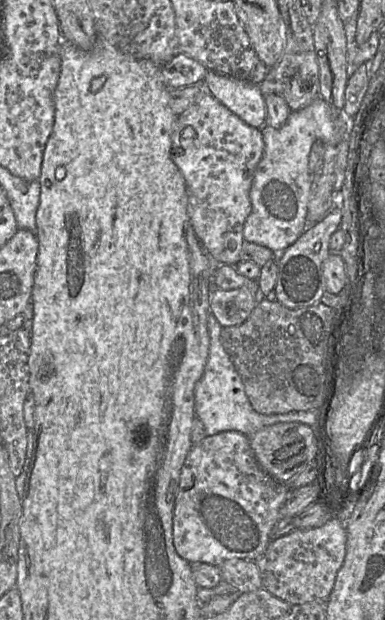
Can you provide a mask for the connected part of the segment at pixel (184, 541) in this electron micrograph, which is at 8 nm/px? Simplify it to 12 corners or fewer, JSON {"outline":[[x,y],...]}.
{"outline":[[236,431],[192,445],[173,513],[190,564],[256,561],[289,490]]}

